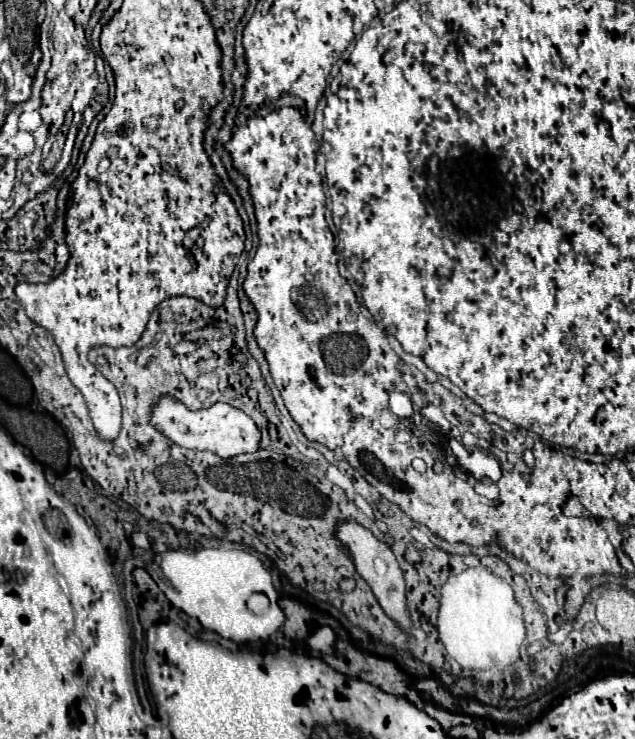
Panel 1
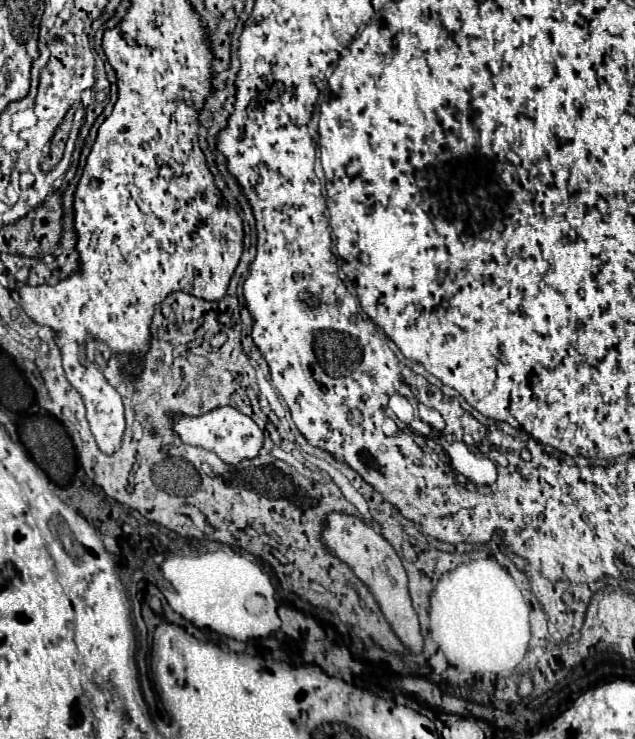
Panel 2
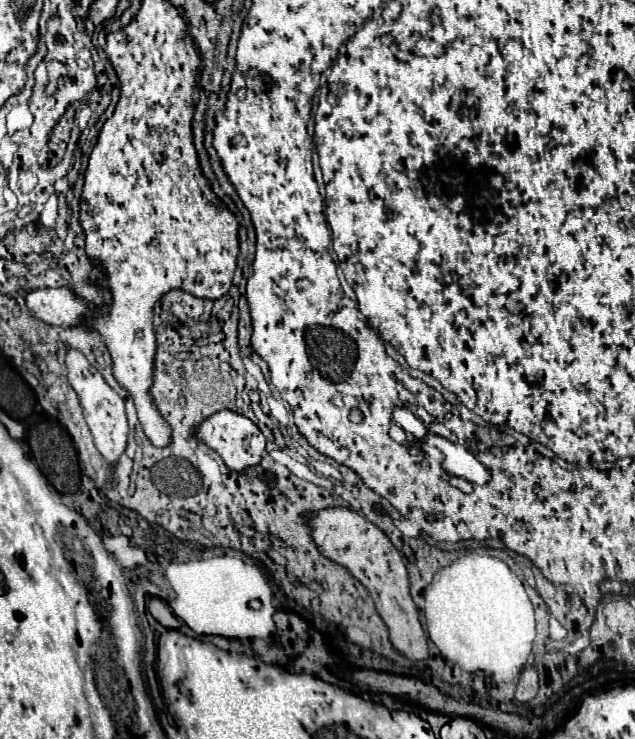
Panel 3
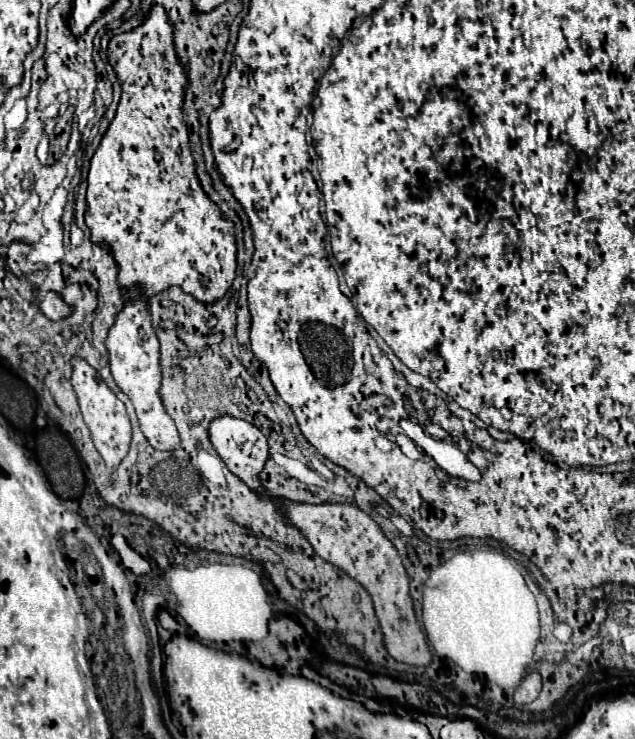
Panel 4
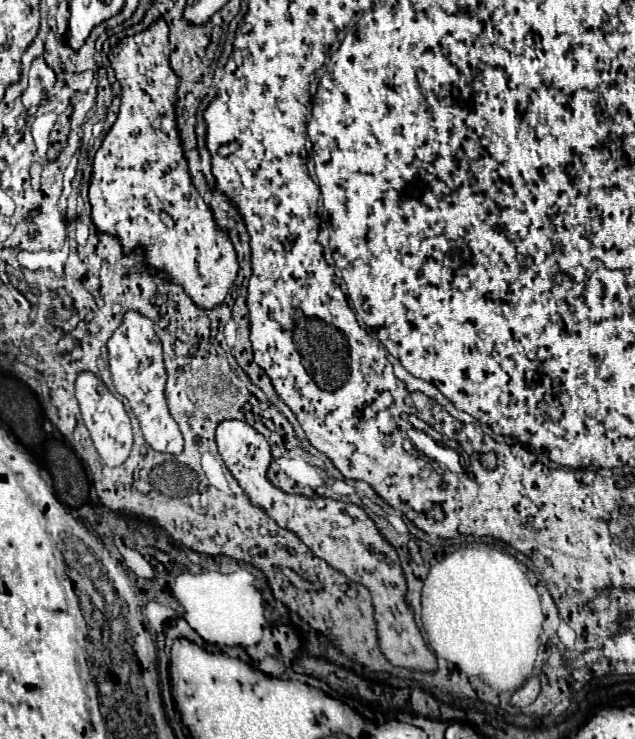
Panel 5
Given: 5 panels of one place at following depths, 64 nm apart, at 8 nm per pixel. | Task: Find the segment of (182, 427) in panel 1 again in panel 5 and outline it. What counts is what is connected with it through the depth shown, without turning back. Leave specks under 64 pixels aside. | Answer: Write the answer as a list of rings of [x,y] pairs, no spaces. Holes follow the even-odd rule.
[[[220,422],[220,426],[216,428],[216,444],[230,474],[238,480],[252,504],[260,506],[280,528],[294,532],[318,558],[326,560],[334,570],[346,574],[352,582],[364,584],[370,590],[378,628],[378,646],[386,660],[392,666],[402,666],[408,670],[436,672],[436,656],[426,648],[422,634],[414,622],[412,610],[404,600],[406,580],[400,568],[398,554],[380,536],[366,512],[352,502],[338,502],[324,496],[308,498],[302,494],[286,494],[284,490],[274,486],[266,476],[272,462],[270,446],[266,438],[246,422]]]

